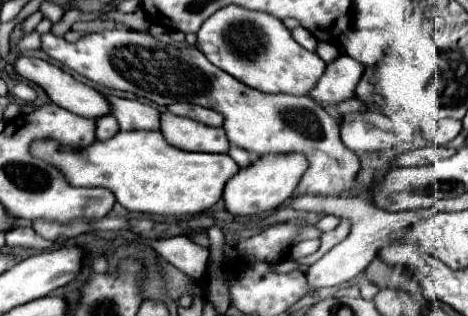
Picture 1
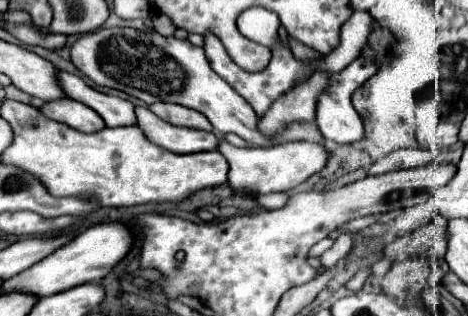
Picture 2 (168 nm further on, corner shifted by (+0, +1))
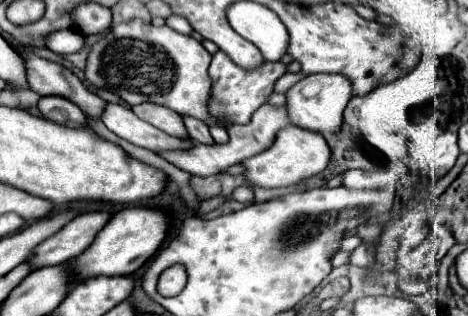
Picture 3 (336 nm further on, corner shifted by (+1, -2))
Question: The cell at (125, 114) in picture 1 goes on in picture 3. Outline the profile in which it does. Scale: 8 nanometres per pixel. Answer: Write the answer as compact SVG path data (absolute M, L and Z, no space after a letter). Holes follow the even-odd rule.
M16 48L24 60L26 60L26 74L28 74L28 84L34 92L40 96L62 96L72 100L88 118L100 120L104 114L104 108L108 106L106 100L100 96L92 94L90 90L84 88L84 84L64 66L56 62L42 60L22 48Z

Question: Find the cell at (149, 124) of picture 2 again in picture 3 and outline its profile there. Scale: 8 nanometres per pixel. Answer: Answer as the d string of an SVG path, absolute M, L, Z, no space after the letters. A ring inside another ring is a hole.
M108 104L104 110L102 122L108 130L112 130L116 136L142 146L152 152L168 152L168 150L188 150L192 148L192 140L182 140L170 134L164 134L156 126L150 126L150 122L144 122L138 118L130 106L120 104Z

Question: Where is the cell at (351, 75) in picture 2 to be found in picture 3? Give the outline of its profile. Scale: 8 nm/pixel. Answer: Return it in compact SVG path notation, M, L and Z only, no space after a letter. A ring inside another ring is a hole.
M312 74L296 82L286 92L286 98L288 114L296 126L318 134L336 134L344 122L344 108L352 98L352 82L342 74Z

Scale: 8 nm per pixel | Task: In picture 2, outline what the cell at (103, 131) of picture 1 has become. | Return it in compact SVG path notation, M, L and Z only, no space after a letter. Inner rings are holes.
M55 99L47 101L41 107L41 113L53 121L67 123L69 127L83 131L83 133L95 133L105 127L103 119L83 103L77 103L73 99Z

